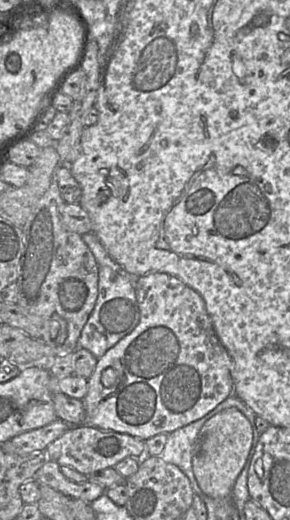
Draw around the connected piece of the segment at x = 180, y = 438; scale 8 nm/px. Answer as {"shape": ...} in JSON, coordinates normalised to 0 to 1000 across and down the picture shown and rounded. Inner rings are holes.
{"shape":[[[710,802],[624,821],[576,837],[576,850],[555,871],[555,881],[579,890],[607,894],[655,921],[669,946],[697,954],[662,900],[662,879],[679,838]]]}

